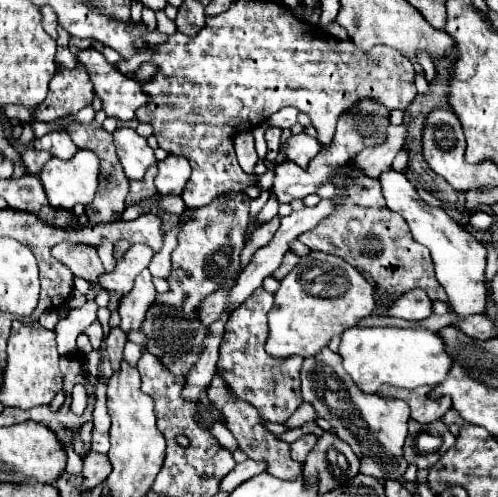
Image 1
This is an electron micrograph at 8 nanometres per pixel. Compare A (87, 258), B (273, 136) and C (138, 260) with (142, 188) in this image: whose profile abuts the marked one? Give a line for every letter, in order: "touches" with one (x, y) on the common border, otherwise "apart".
A: apart
B: apart
C: apart

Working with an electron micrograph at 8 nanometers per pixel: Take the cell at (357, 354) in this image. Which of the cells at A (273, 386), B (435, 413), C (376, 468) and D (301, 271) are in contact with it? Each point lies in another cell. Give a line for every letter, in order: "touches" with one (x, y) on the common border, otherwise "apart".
A: apart
B: touches (403, 388)
C: touches (352, 378)
D: touches (348, 328)

